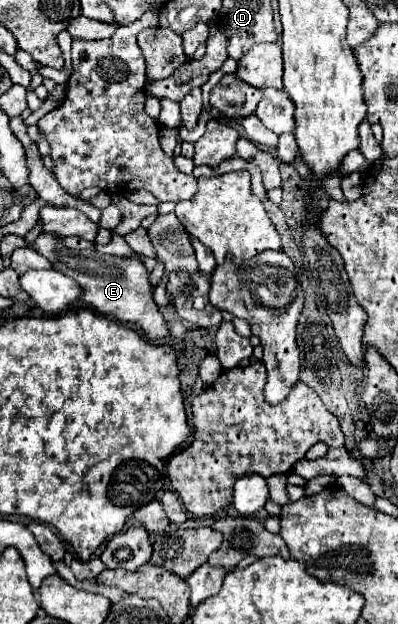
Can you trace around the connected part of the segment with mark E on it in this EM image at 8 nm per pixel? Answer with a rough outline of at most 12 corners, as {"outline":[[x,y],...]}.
{"outline":[[34,249],[84,287],[82,301],[150,339],[170,337],[142,261]]}

